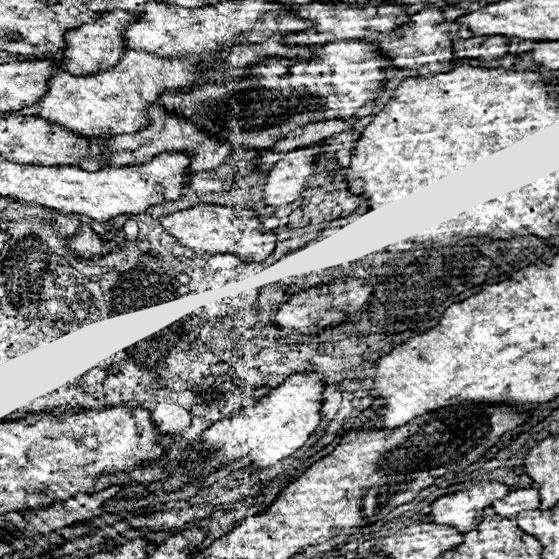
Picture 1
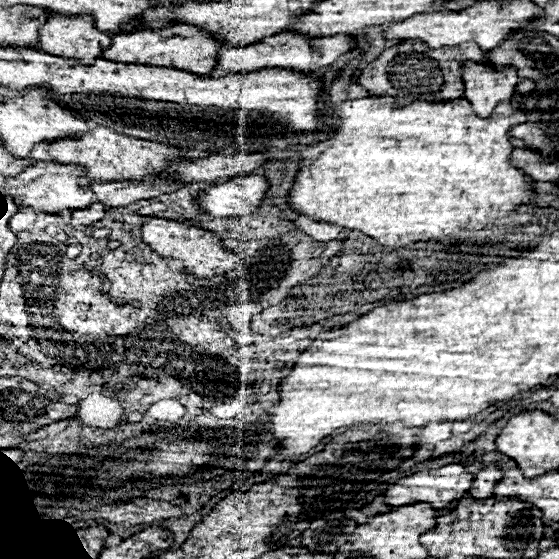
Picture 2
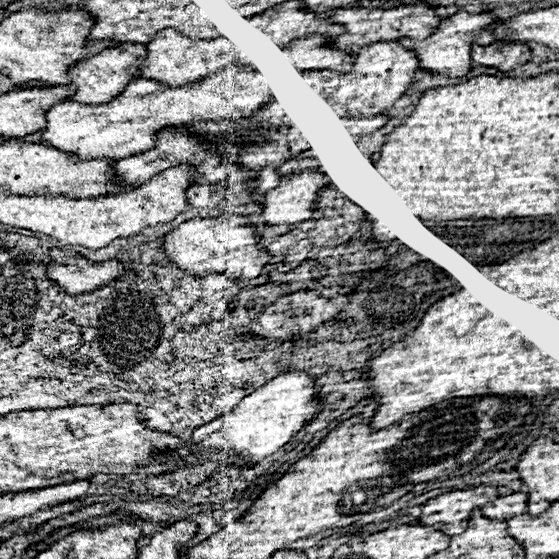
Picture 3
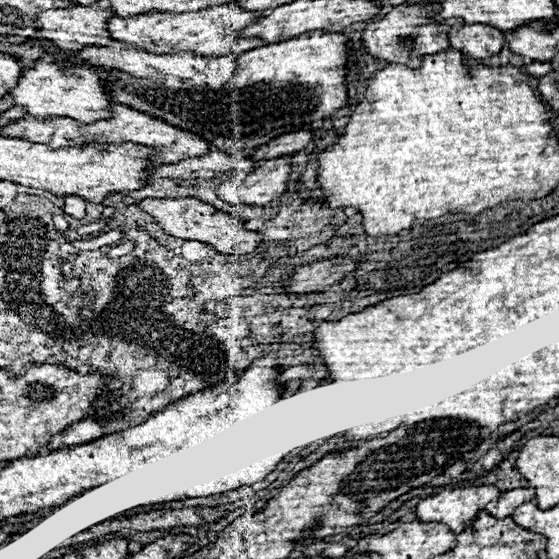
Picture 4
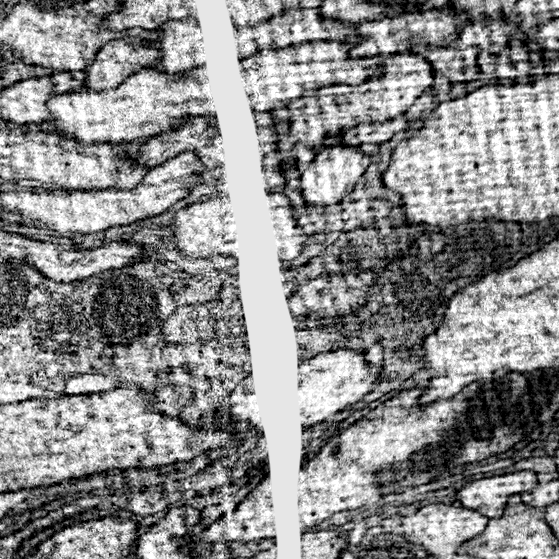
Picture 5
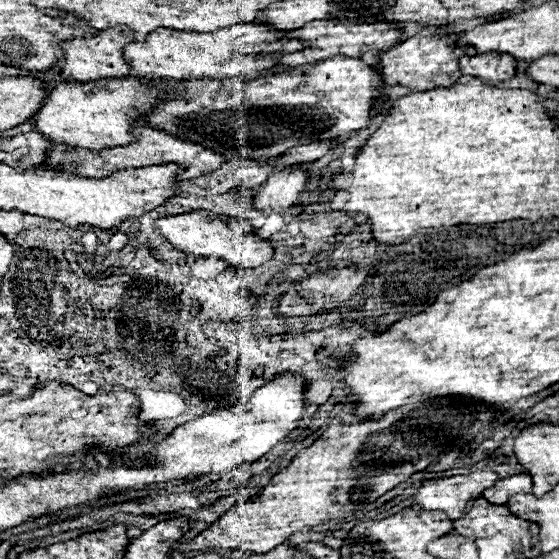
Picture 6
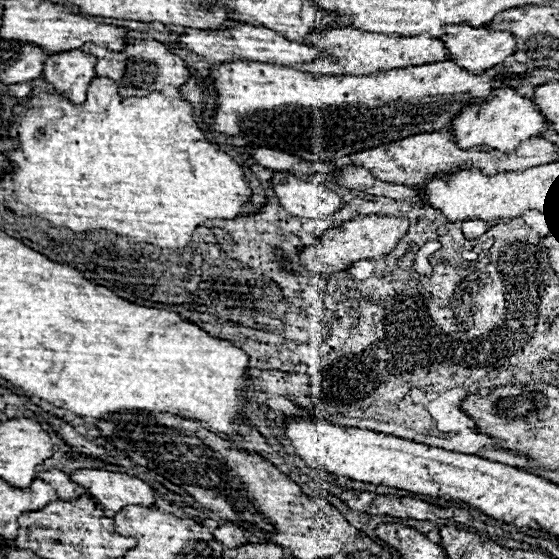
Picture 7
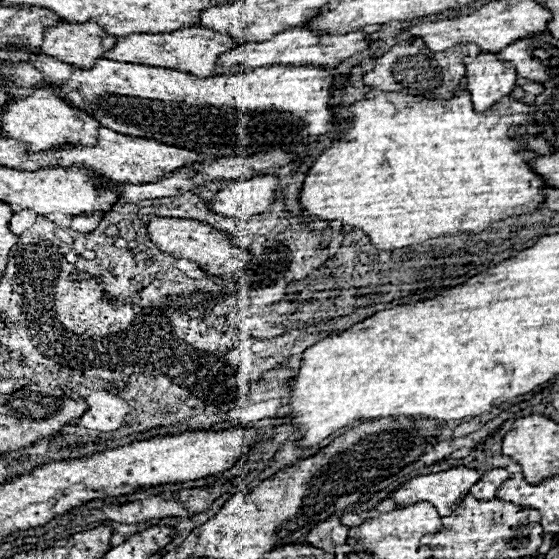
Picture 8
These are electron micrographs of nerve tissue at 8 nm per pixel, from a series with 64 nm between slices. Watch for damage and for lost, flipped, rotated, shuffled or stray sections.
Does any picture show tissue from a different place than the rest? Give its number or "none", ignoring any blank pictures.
none

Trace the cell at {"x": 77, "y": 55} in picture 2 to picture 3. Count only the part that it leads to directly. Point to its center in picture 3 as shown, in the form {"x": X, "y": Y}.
{"x": 97, "y": 79}

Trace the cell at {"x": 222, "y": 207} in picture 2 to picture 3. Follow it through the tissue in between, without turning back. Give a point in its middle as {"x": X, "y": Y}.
{"x": 292, "y": 202}

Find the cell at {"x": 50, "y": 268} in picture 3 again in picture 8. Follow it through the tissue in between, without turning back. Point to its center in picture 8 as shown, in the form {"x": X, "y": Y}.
{"x": 84, "y": 223}

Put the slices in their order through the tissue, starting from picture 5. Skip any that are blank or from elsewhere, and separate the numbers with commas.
5, 3, 1, 6, 4, 7, 8, 2

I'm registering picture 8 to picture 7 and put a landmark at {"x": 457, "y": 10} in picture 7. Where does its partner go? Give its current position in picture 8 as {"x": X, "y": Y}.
{"x": 101, "y": 10}

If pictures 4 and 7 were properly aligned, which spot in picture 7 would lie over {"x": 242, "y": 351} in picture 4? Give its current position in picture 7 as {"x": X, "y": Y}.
{"x": 304, "y": 378}

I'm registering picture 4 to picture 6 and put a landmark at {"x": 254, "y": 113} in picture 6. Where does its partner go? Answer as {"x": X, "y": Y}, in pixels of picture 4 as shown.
{"x": 246, "y": 95}

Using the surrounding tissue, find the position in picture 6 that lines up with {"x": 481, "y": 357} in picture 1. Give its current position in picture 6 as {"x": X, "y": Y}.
{"x": 475, "y": 344}

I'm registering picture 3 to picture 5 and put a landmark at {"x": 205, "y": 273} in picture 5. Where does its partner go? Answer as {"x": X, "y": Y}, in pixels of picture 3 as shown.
{"x": 206, "y": 291}

